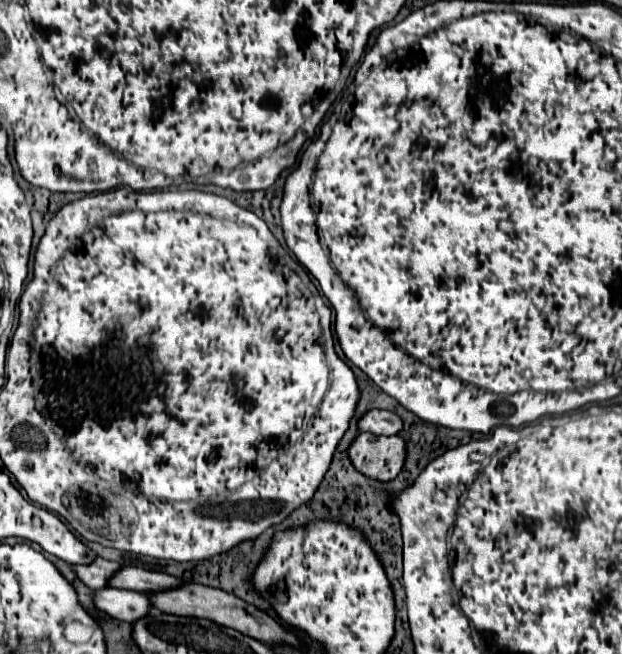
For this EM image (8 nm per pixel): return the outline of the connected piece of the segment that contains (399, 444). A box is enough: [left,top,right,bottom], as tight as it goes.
[347,434,405,482]

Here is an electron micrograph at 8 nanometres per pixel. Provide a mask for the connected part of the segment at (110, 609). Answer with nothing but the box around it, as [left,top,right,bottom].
[93,588,149,622]

